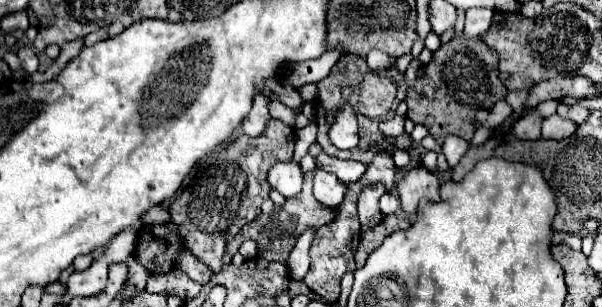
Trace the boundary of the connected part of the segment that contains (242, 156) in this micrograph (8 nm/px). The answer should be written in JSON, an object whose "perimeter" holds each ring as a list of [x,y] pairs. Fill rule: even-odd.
{"perimeter":[[[273,118],[261,136],[251,138],[241,134],[227,148],[213,150],[211,154],[203,156],[203,160],[195,164],[193,174],[179,196],[173,198],[169,206],[169,222],[177,226],[177,234],[187,250],[211,266],[213,272],[219,272],[223,266],[221,256],[225,252],[225,244],[243,228],[243,224],[261,214],[261,202],[269,196],[269,168],[281,160],[289,160],[293,156],[293,148],[295,130]],[[213,204],[217,208],[211,208]]]}

